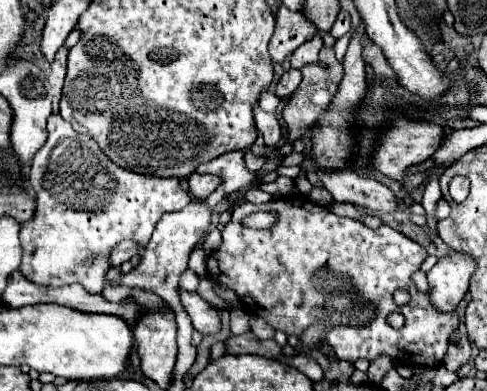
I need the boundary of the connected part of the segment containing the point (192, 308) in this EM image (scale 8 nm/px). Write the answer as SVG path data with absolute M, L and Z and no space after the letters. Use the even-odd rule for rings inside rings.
M180 290L180 298L182 298L182 304L184 304L186 312L192 318L192 324L194 324L196 332L200 332L200 334L218 334L222 330L220 312L212 304L202 300L196 292Z

